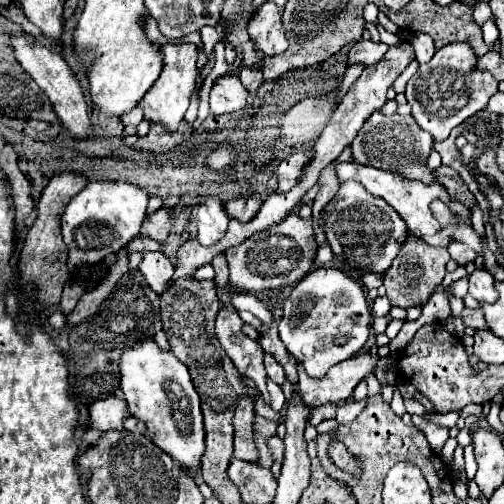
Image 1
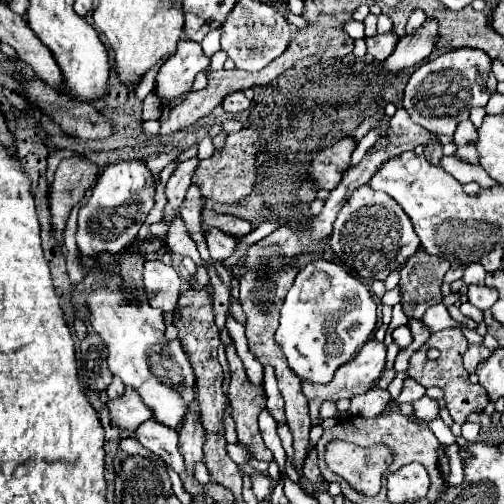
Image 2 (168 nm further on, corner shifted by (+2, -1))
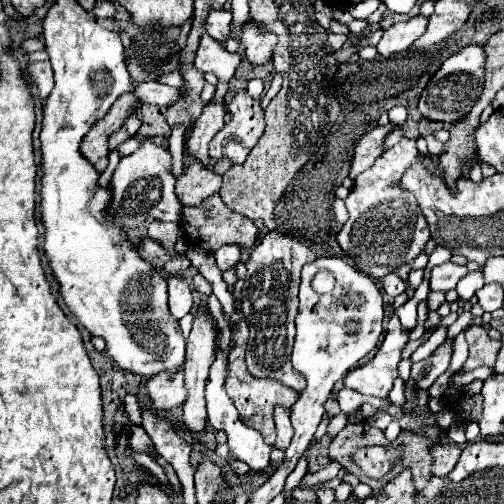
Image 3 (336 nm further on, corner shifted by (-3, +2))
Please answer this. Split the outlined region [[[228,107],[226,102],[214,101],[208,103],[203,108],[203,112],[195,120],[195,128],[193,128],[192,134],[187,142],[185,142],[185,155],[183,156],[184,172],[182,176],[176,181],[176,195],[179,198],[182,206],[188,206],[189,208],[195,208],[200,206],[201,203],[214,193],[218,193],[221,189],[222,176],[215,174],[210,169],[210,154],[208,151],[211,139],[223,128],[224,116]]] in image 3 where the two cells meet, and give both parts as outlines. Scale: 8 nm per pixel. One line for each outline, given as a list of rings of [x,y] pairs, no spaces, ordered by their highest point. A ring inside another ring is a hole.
[[[224,100],[208,103],[195,120],[195,128],[188,141],[185,142],[185,154],[203,163],[205,167],[210,167],[211,157],[208,148],[211,139],[223,128],[223,117],[226,111],[228,107]]]
[[[185,154],[184,172],[176,181],[176,195],[182,206],[195,208],[221,189],[222,176]]]

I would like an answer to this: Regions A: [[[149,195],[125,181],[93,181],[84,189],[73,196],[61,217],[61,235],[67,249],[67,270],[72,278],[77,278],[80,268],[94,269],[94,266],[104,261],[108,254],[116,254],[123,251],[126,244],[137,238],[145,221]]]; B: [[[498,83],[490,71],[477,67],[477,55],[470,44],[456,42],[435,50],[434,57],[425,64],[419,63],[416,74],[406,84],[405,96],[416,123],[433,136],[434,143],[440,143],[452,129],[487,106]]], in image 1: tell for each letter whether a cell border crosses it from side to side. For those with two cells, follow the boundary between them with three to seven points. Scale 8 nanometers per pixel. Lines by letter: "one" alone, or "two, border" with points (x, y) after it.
A: one
B: one

